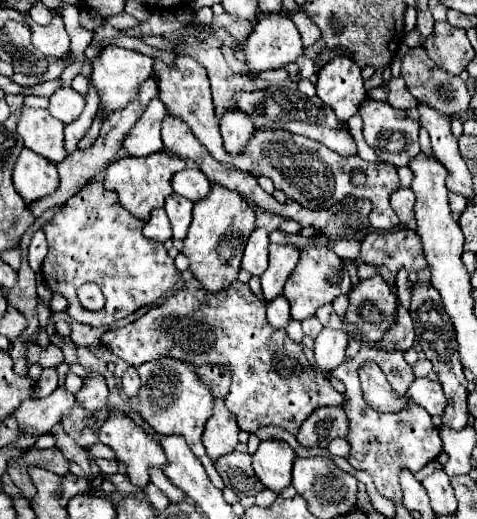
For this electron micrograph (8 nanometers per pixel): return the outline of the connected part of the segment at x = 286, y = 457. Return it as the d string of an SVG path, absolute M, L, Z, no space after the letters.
M264 440L252 456L252 468L264 488L280 494L292 482L294 450L282 440Z

